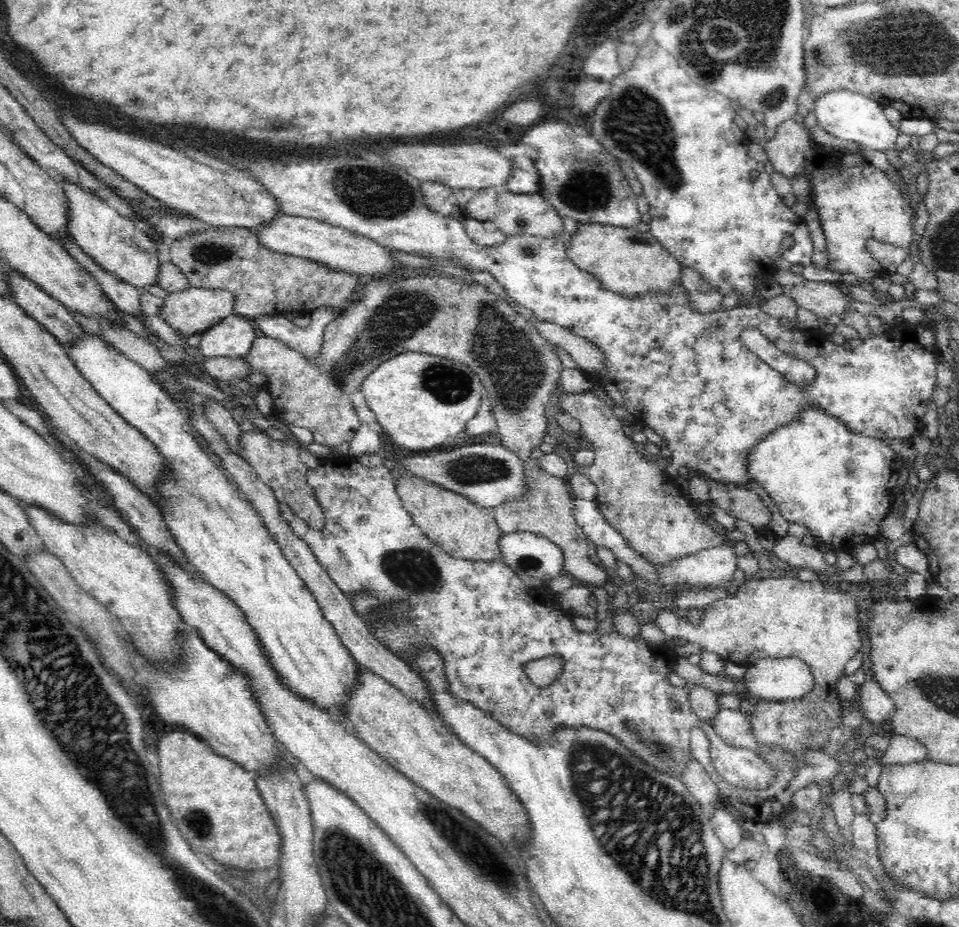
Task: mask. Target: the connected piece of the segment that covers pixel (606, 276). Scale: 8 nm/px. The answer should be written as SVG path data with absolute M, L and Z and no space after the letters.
M579 223L569 243L567 255L582 270L598 278L606 290L639 297L648 291L668 294L681 283L681 264L666 250L650 231L641 232L635 227L620 227L596 223Z

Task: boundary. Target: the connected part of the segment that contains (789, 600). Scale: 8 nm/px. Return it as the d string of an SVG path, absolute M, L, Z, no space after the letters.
M773 574L766 578L753 578L745 581L733 590L730 596L716 600L704 612L700 624L691 624L684 618L684 614L675 613L667 608L656 616L655 624L664 632L667 638L683 639L685 644L700 644L702 650L716 652L726 661L748 666L760 658L788 658L798 657L812 669L816 685L812 693L802 698L785 701L758 700L753 704L754 710L748 717L752 723L752 733L763 747L780 747L788 751L798 761L798 771L801 768L802 754L807 749L820 750L827 744L828 735L833 728L841 726L842 711L840 697L836 691L838 678L844 674L844 667L851 658L854 658L862 642L860 639L859 614L856 606L856 595L844 592L839 588L826 587L819 579L813 582L803 582L794 576Z

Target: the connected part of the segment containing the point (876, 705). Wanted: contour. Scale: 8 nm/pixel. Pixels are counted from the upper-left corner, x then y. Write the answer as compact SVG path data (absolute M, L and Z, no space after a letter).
M866 678L861 685L859 706L864 719L872 724L881 724L894 712L894 701L874 680Z

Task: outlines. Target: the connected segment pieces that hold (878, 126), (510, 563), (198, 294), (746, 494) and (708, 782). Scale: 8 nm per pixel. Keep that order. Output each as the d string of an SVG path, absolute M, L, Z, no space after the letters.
M833 90L824 94L816 101L814 113L818 120L818 126L830 133L833 137L855 142L864 149L886 151L895 149L900 132L896 124L888 121L884 110L876 101L850 90Z
M534 533L500 534L501 562L512 571L550 581L562 575L565 557L560 546Z
M190 287L180 292L169 293L164 299L164 306L160 308L162 317L172 328L177 329L178 333L189 337L192 334L203 333L212 328L223 318L235 314L234 296L232 292L222 289L206 289Z
M735 484L724 485L731 496L729 514L732 518L746 520L758 530L769 529L772 515L758 494Z
M692 758L680 776L684 785L688 787L690 794L701 804L703 809L712 815L714 813L714 804L722 800L719 795L718 785L710 777L704 767Z

